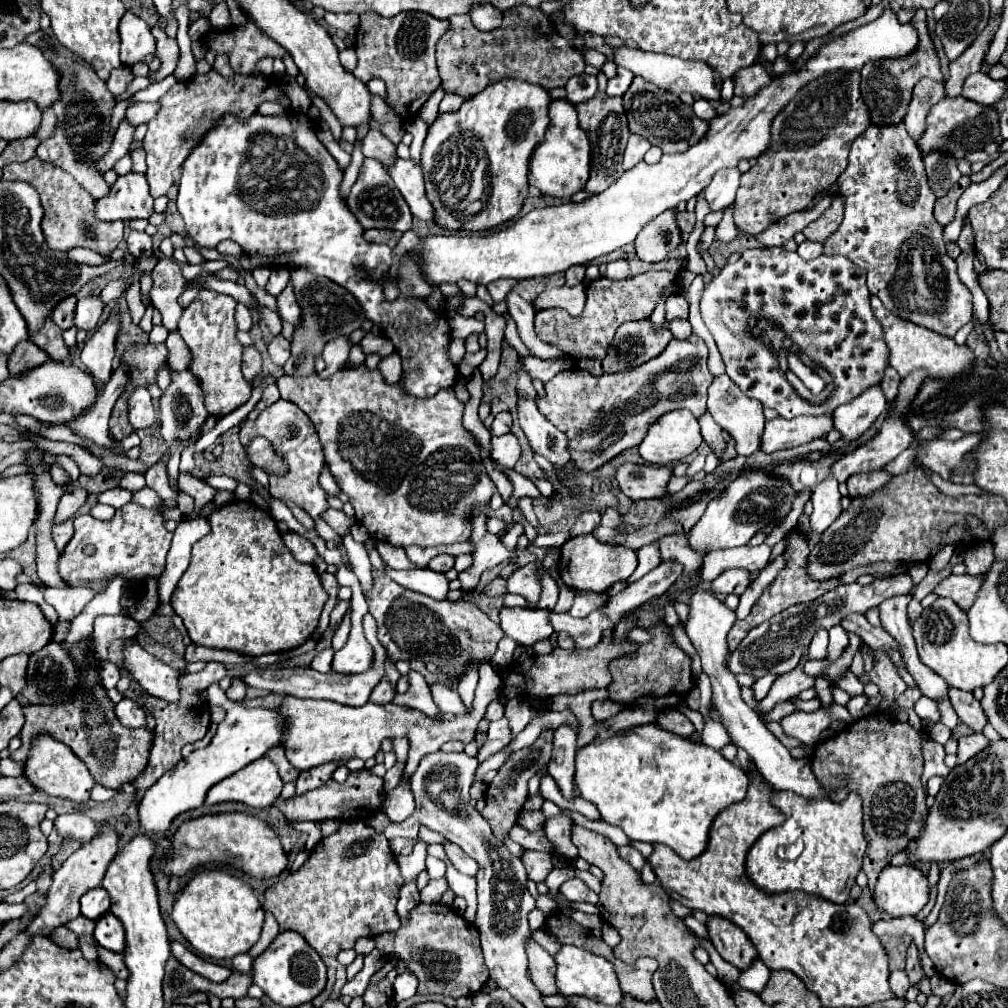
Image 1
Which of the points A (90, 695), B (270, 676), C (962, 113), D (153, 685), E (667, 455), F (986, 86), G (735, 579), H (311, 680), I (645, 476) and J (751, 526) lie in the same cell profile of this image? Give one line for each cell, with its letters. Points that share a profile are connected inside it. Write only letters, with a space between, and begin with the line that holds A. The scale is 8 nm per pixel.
A
B H
C
D
E
F
G
I
J

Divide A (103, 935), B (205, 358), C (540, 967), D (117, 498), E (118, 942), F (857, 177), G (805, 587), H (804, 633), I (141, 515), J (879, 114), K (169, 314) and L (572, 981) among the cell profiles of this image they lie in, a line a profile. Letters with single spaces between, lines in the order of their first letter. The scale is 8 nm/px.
A E
B
C
D
F
G
H
I
J
K
L

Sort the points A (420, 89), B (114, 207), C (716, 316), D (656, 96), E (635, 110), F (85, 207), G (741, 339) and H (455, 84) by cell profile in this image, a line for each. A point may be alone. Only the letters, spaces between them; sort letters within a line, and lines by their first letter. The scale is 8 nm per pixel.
A
B
C G
D E
F
H

